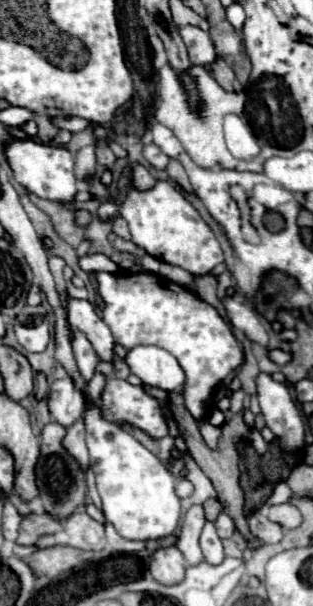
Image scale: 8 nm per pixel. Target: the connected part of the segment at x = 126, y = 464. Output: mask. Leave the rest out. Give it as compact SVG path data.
M97 407L83 411L87 447L103 513L123 539L159 541L173 535L181 521L181 501L175 493L175 477L155 453L145 449L131 433L101 417Z

